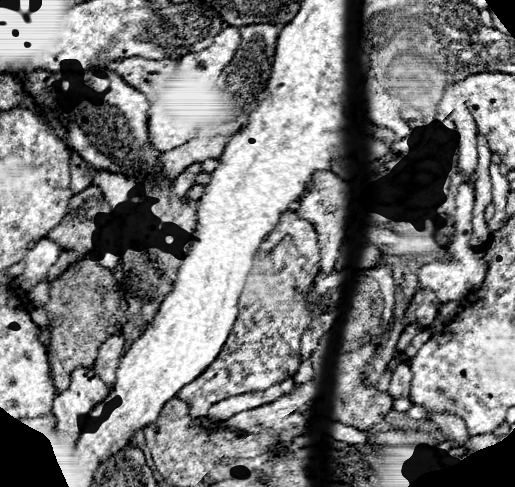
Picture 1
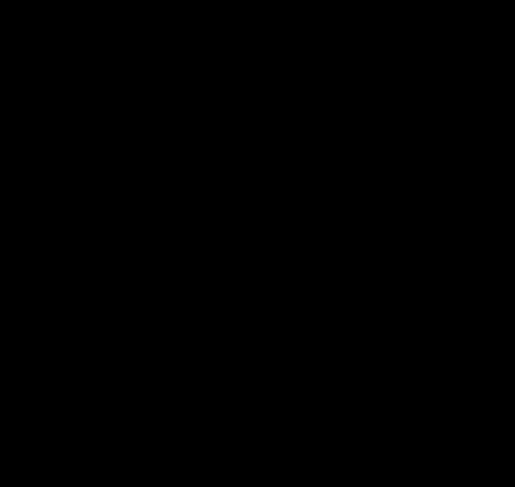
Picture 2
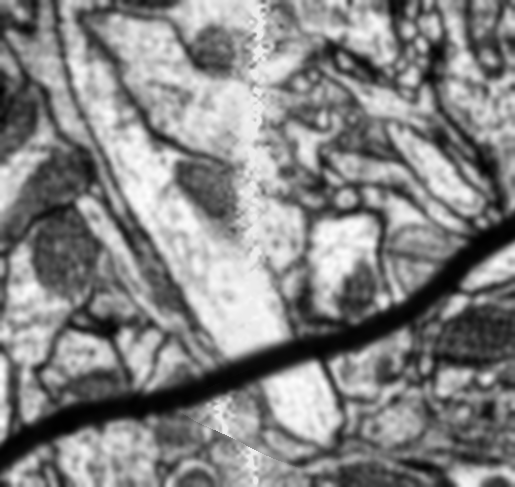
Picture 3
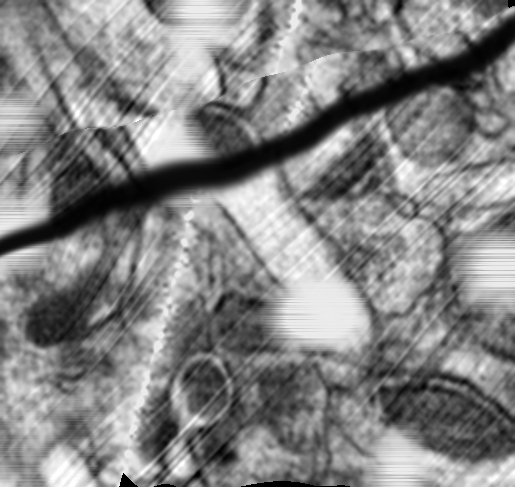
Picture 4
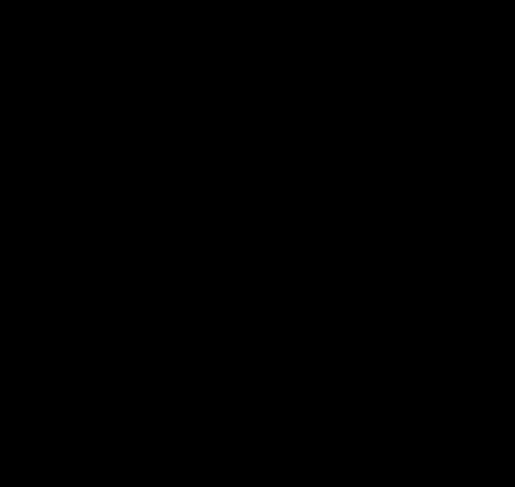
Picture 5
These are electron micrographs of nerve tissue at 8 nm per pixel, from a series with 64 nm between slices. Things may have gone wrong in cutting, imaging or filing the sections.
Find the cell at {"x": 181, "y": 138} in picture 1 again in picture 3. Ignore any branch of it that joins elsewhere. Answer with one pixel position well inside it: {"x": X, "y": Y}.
{"x": 136, "y": 345}

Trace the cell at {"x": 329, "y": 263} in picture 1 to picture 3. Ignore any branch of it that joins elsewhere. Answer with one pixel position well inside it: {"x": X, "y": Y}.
{"x": 283, "y": 226}

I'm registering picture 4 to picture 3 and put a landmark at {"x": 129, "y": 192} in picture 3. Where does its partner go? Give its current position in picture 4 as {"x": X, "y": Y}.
{"x": 146, "y": 149}

